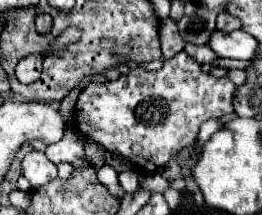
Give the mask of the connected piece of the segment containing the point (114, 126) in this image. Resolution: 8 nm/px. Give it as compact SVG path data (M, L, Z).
M185 50L175 54L169 60L163 60L163 66L155 72L143 68L131 68L127 74L121 74L117 80L105 84L89 84L77 100L75 126L87 138L105 146L105 150L119 154L125 162L131 162L139 172L157 172L161 170L175 154L195 142L199 124L209 118L223 118L233 112L233 92L235 84L229 78L215 78L201 70L201 64L191 58Z

